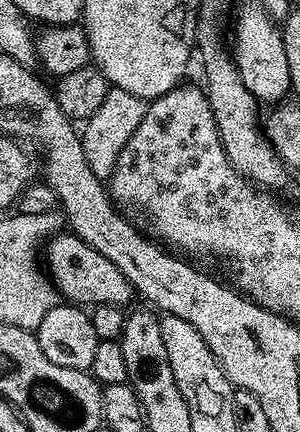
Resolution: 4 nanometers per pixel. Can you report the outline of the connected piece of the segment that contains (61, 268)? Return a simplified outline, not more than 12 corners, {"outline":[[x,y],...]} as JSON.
{"outline":[[77,234],[46,242],[64,302],[127,307],[129,279]]}

